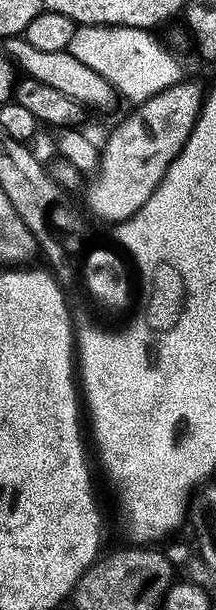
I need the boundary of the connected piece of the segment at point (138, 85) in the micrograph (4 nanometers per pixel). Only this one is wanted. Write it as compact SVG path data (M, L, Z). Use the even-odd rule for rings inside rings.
M88 25L79 28L72 39L69 53L76 55L84 67L92 67L96 75L108 79L112 83L119 98L134 101L135 106L144 104L182 84L184 74L182 65L157 41L157 36L140 29L120 29L109 25Z

